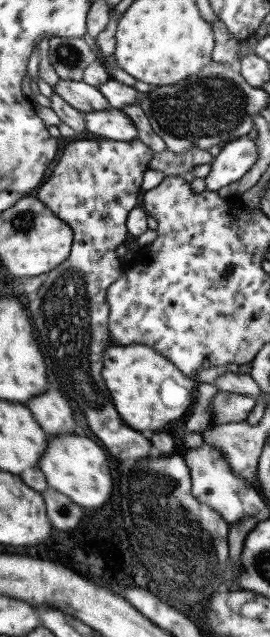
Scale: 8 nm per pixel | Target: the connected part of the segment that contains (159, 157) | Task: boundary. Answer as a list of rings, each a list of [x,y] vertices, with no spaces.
[[[198,147],[178,154],[166,148],[163,152],[155,152],[148,168],[162,171],[164,176],[178,176],[181,175],[181,171],[192,171],[193,167],[206,163],[213,164],[214,160],[215,157],[210,155],[210,151]]]

